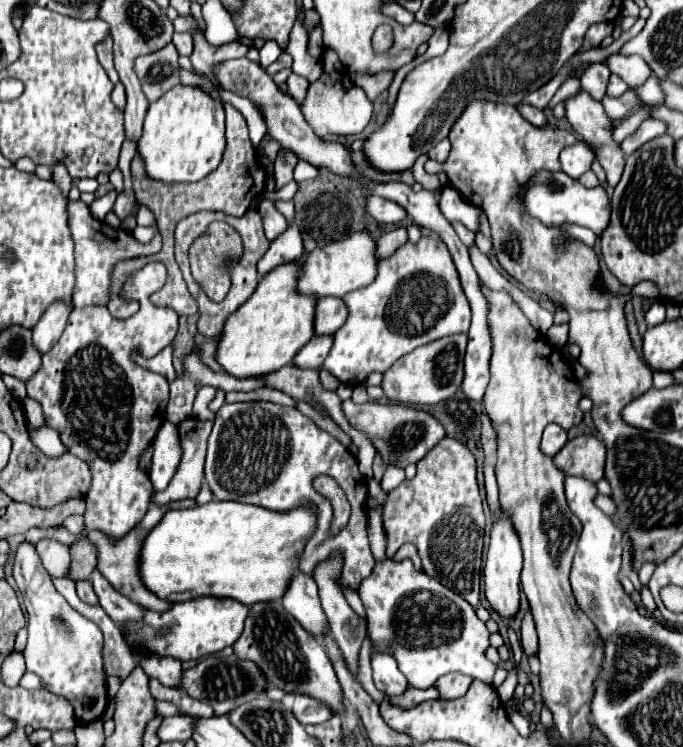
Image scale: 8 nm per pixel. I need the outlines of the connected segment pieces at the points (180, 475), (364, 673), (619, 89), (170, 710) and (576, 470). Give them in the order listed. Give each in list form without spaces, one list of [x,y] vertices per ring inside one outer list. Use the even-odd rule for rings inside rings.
[[[189,417],[177,425],[181,439],[181,461],[173,479],[169,481],[165,491],[155,491],[151,501],[157,505],[167,505],[179,499],[195,499],[199,487],[203,483],[203,463],[205,463],[205,447],[207,437],[211,433],[211,421],[199,421]]]
[[[366,636],[361,651],[359,652],[359,682],[363,688],[371,695],[373,700],[380,705],[385,697],[385,693],[376,689],[372,678],[372,668],[370,662],[371,643]]]
[[[611,75],[611,79],[609,79],[609,87],[607,87],[607,95],[609,97],[619,97],[621,93],[625,93],[629,87],[627,87],[627,83],[619,77],[619,75]]]
[[[155,699],[155,713],[159,717],[175,717],[175,715],[185,715],[179,711],[179,707],[175,707],[175,703],[171,701],[159,701]]]
[[[581,435],[581,437],[571,439],[553,457],[553,461],[565,475],[577,475],[589,481],[599,481],[603,479],[605,445],[599,437]]]

